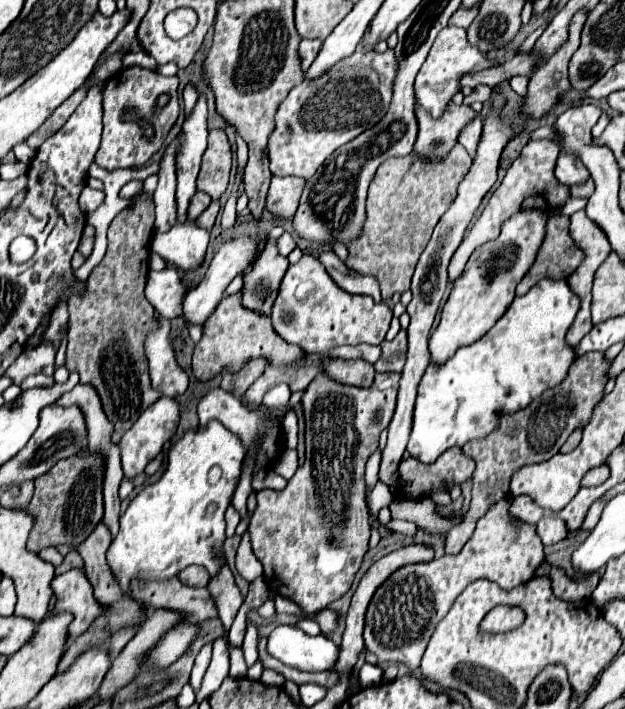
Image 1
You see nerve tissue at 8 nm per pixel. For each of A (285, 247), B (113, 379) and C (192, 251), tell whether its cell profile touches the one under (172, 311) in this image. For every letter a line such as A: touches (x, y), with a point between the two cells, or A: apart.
A: apart
B: touches (145, 294)
C: touches (175, 268)

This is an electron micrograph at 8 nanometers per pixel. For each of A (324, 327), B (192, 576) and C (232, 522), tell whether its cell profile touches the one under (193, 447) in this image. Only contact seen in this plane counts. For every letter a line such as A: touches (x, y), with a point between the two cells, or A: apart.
A: apart
B: touches (196, 564)
C: touches (225, 521)

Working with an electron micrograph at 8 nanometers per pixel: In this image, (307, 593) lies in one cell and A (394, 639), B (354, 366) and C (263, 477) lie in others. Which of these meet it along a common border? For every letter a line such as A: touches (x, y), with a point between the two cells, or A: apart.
A: apart
B: touches (349, 384)
C: touches (275, 489)

